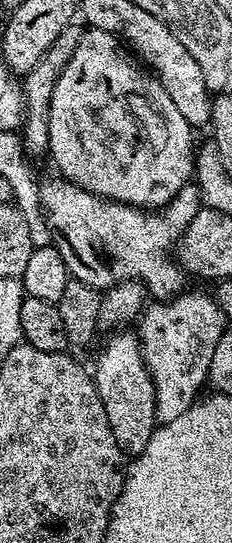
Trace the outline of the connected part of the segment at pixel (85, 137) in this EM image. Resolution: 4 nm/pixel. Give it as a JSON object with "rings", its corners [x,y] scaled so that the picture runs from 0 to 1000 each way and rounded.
{"rings":[[[414,57],[405,68],[371,68],[319,90],[319,105],[302,105],[302,120],[267,127],[250,149],[233,157],[233,179],[216,179],[216,260],[207,262],[207,285],[241,298],[241,308],[263,324],[297,330],[306,337],[332,337],[353,348],[371,348],[409,359],[435,359],[444,366],[478,366],[491,374],[552,374],[565,381],[616,381],[625,385],[703,385],[741,372],[772,352],[797,350],[836,322],[836,269],[828,271],[828,249],[836,238],[767,208],[750,186],[733,186],[733,171],[698,164],[698,157],[672,147],[668,138],[642,134],[616,122],[578,114],[573,103],[543,92],[539,81],[466,57]]]}

